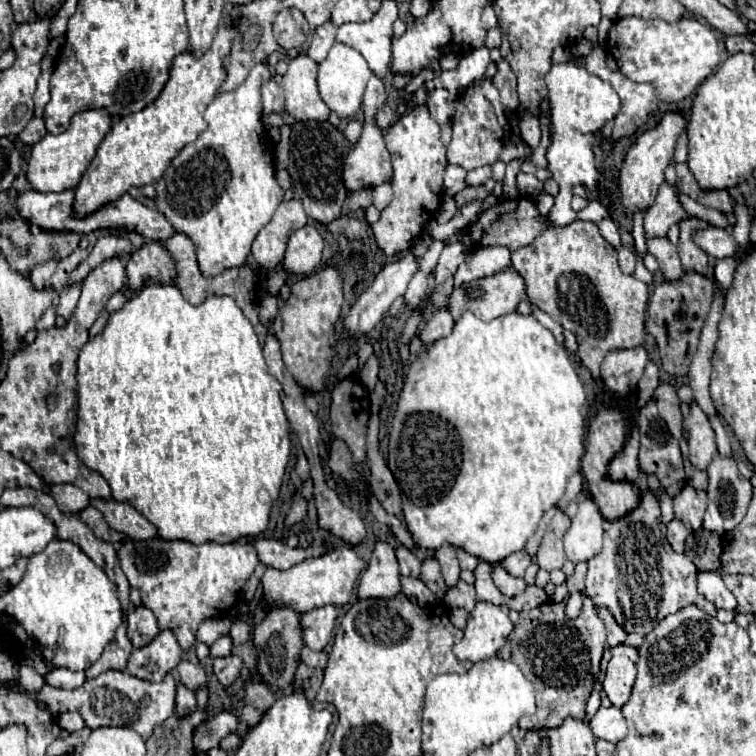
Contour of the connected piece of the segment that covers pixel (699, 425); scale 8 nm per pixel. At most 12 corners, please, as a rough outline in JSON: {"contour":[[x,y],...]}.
{"contour":[[696,401],[684,417],[688,461],[706,471],[718,449],[708,417]]}

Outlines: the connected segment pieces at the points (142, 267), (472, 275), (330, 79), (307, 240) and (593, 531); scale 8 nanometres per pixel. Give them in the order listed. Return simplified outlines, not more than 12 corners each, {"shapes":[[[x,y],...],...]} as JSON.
{"shapes":[[[146,241],[126,263],[128,289],[172,283],[176,267],[158,241]],[[504,245],[470,251],[454,287],[512,269]],[[334,43],[318,65],[320,97],[338,117],[360,111],[370,71]],[[316,227],[296,229],[282,267],[308,275],[322,259],[324,239]],[[584,499],[564,535],[570,561],[602,551],[598,505]]]}

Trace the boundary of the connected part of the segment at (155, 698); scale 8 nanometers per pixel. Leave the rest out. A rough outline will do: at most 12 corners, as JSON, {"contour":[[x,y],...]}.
{"contour":[[104,671],[80,689],[44,685],[34,699],[90,729],[144,739],[174,713],[176,679]]}

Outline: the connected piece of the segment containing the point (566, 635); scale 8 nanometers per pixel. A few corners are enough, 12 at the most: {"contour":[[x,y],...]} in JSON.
{"contour":[[596,605],[520,613],[500,657],[536,687],[520,727],[584,719],[606,629]]}

